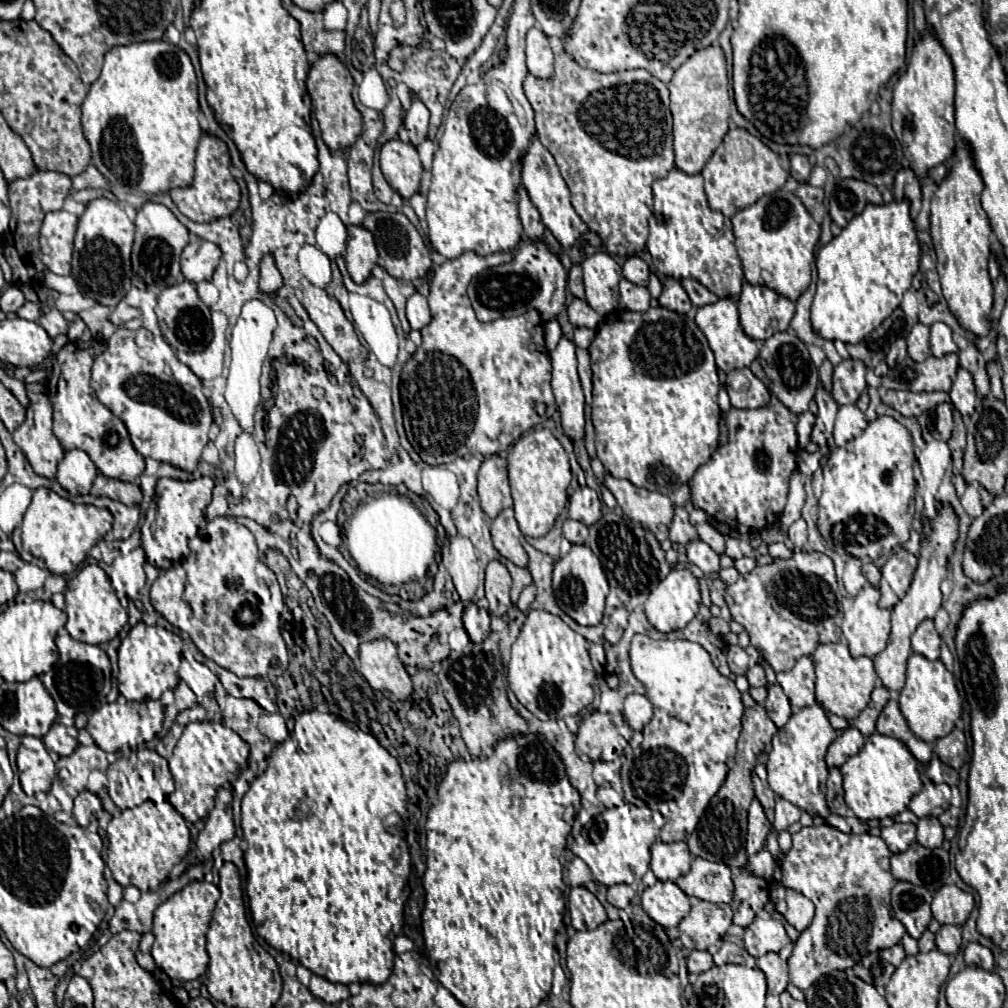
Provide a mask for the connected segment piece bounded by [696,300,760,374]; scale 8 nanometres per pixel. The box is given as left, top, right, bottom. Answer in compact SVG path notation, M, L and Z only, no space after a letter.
M718 300L716 304L696 308L696 324L700 326L700 330L708 338L708 344L710 344L710 348L714 352L718 370L728 374L730 370L750 366L758 358L760 350L758 350L756 342L744 334L742 326L738 322L738 308L736 308L736 304L732 300Z

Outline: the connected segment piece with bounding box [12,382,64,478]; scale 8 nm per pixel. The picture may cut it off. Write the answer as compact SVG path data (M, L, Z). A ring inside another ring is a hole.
M34 382L34 384L24 384L24 386L26 386L28 398L30 398L30 408L26 410L24 424L12 432L12 438L14 438L16 446L24 452L26 460L30 462L32 470L38 476L54 478L56 476L56 468L58 468L60 460L64 458L64 448L60 446L58 438L52 432L52 406L50 406L50 400L48 400L48 396L44 392L44 384Z

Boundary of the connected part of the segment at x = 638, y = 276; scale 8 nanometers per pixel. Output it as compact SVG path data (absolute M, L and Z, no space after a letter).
M630 256L630 258L626 260L626 264L624 264L622 270L624 270L624 276L626 276L630 282L634 282L634 284L638 284L638 286L646 286L646 284L648 284L650 268L648 268L648 264L646 264L642 258Z

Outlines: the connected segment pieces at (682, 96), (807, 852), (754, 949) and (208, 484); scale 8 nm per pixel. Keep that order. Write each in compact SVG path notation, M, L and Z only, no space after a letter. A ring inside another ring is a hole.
M718 44L698 50L684 62L672 76L670 84L670 110L674 116L674 154L676 168L686 174L700 174L718 144L728 132L730 94L726 76L726 58Z
M828 824L808 826L800 832L792 834L792 848L782 862L782 884L804 894L816 906L816 916L812 924L800 934L794 944L794 952L788 960L790 966L790 982L800 990L808 990L820 976L830 974L832 970L848 970L864 954L884 950L888 946L900 944L906 934L900 920L896 920L890 912L890 890L896 886L896 878L890 872L890 850L882 838L872 834L844 834Z
M766 912L758 914L754 922L746 928L746 932L748 934L744 934L744 946L746 952L754 958L764 956L768 952L780 952L790 942L782 922L774 920Z
M162 478L156 486L156 498L146 514L142 524L142 550L146 552L146 560L160 570L172 568L174 562L180 562L190 554L188 540L198 534L198 522L204 518L204 510L212 498L212 480L198 478L190 482ZM154 510L158 510L158 514Z

